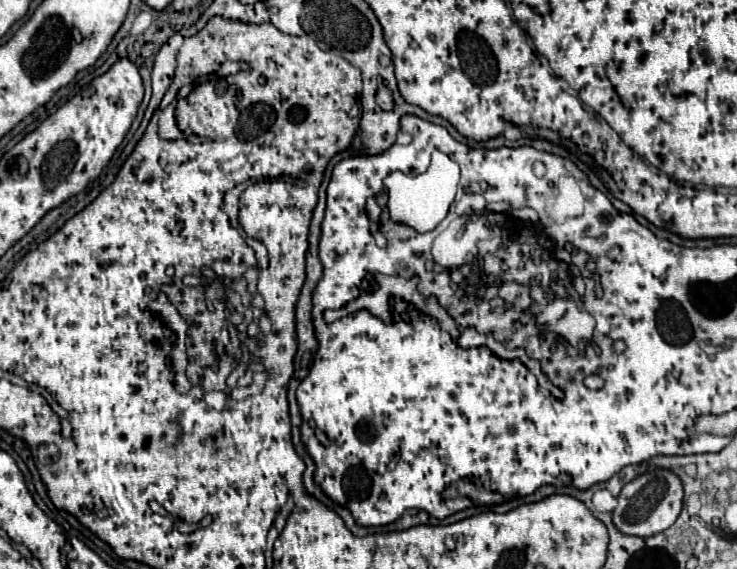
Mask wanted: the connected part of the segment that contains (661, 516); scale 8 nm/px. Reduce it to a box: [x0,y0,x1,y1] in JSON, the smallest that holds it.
[612,469,682,535]

